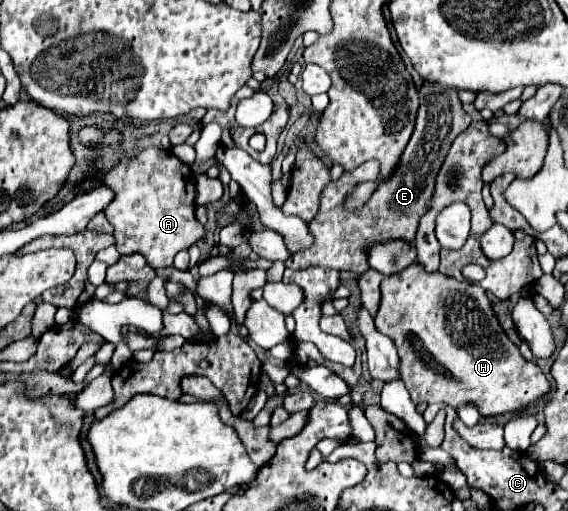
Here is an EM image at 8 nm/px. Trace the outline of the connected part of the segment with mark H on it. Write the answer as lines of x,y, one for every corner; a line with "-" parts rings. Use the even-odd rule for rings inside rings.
415,263
397,275
385,277
381,289
383,299
375,315
375,327
395,343
401,359
401,379
415,403
447,403
455,409
473,403
479,413
487,417
517,411
549,391
549,381
541,369
533,361
523,359
519,349
507,339
493,315
485,291
477,283
457,281
441,273
427,273

